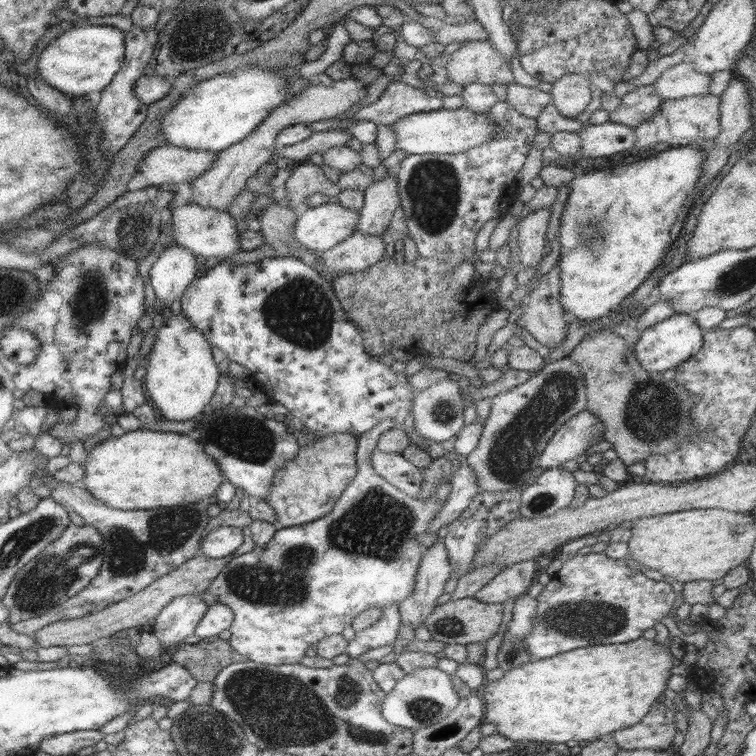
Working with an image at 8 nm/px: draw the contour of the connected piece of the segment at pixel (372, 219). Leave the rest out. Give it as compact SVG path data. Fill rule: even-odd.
M392 170L382 180L367 187L365 202L360 210L358 232L368 236L380 236L386 232L396 208L401 206L397 176Z

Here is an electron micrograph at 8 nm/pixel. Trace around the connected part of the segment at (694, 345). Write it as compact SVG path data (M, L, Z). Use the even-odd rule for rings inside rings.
M674 313L672 316L640 332L640 340L633 345L636 358L648 372L660 372L675 369L698 353L703 346L703 331L696 324L694 315Z

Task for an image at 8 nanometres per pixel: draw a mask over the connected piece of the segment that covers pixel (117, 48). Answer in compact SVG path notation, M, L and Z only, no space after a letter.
M87 25L70 28L60 33L40 52L38 76L48 86L60 90L66 96L78 98L90 92L102 93L120 71L125 60L124 31L112 25Z

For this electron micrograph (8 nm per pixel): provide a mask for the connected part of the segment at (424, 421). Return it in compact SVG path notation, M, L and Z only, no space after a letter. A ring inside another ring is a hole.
M442 378L428 388L416 392L412 412L414 429L425 439L434 442L444 442L459 434L464 427L464 383L458 383L449 378Z

